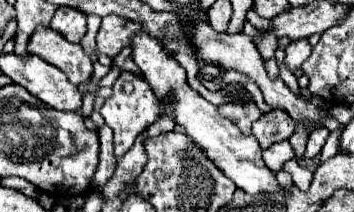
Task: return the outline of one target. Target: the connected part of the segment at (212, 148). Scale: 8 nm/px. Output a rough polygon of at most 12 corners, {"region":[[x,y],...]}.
{"region":[[157,38],[131,40],[169,114],[249,194],[281,190],[259,142],[187,84]]}

